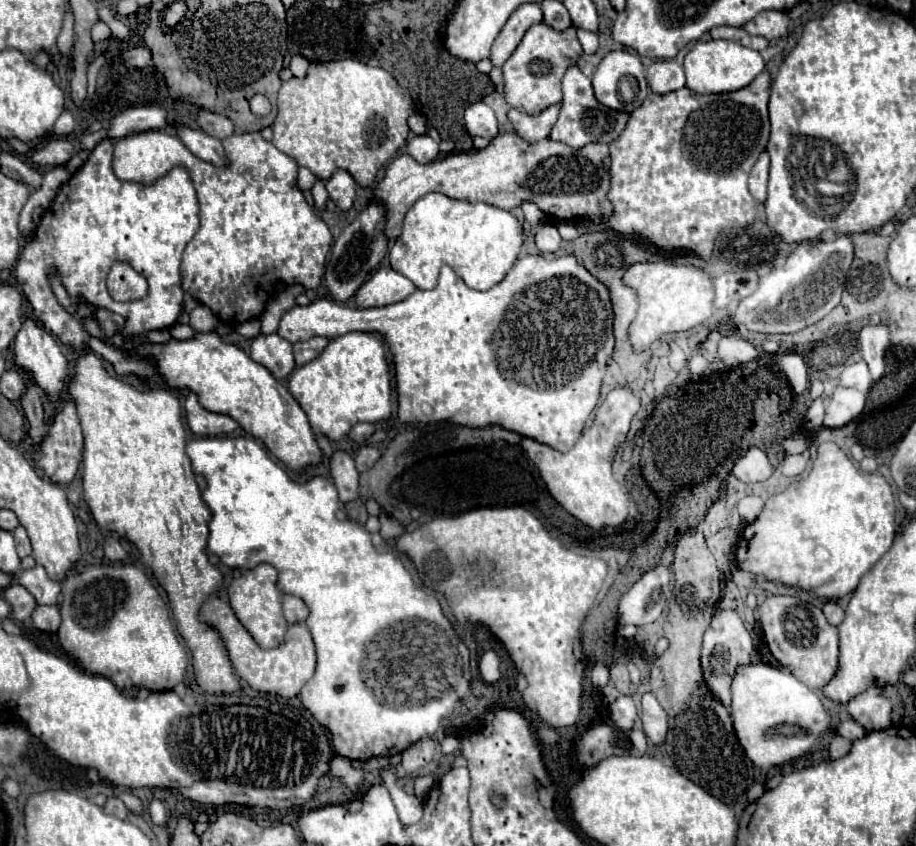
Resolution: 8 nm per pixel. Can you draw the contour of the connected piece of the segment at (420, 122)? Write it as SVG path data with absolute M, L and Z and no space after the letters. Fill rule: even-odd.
M412 115L408 119L408 127L414 135L424 135L426 133L426 119L422 115Z

